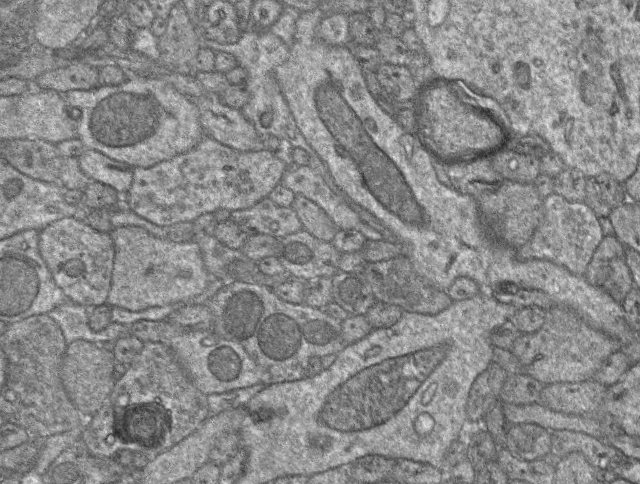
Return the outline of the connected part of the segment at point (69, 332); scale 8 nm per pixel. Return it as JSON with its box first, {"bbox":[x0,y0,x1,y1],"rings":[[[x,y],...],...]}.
{"bbox":[46,302,130,344],"rings":[[[74,302],[59,305],[46,313],[61,328],[66,344],[75,340],[86,340],[92,343],[116,341],[120,336],[130,335],[128,327],[111,322],[104,329],[94,331],[89,326],[89,312],[96,306],[83,306]]]}

